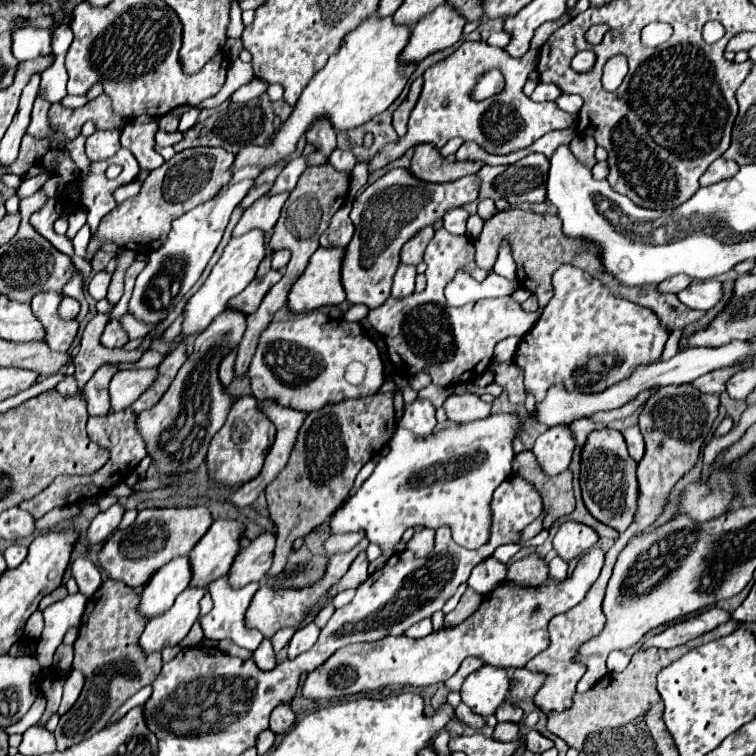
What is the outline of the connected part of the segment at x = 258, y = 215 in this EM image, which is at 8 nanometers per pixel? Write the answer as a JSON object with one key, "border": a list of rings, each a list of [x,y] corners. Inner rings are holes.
{"border":[[[286,192],[258,198],[248,210],[244,210],[232,236],[240,236],[252,228],[260,228],[264,232],[270,232],[274,228],[274,222],[280,218],[280,210],[282,210],[286,198],[288,198]]]}

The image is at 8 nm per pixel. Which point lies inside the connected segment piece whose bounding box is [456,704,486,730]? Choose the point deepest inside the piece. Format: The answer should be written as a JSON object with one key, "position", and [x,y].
{"position":[463,713]}

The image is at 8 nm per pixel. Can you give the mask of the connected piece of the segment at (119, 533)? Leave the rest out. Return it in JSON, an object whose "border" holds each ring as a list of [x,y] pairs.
{"border":[[[206,506],[190,508],[144,508],[138,512],[134,524],[126,530],[116,530],[98,554],[98,568],[112,580],[120,580],[130,588],[146,586],[158,568],[168,564],[174,556],[190,554],[198,540],[212,526],[212,516]]]}

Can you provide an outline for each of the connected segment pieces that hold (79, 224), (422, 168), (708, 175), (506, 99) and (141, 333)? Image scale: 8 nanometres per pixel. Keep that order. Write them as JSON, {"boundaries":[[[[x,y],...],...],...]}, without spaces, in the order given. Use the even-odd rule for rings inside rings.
{"boundaries":[[[[78,210],[71,213],[71,215],[68,218],[69,228],[66,233],[66,236],[72,240],[75,237],[78,230],[80,230],[83,227],[83,225],[86,224],[86,220],[87,216],[86,212],[84,211]]],[[[416,146],[414,160],[408,170],[414,178],[422,182],[454,182],[466,174],[476,174],[484,166],[482,160],[476,162],[448,162],[434,146]]],[[[718,158],[700,178],[700,186],[708,186],[708,184],[716,184],[724,178],[732,178],[732,174],[736,174],[738,170],[738,164],[732,162],[732,160],[726,160],[726,158]]],[[[464,42],[452,56],[430,66],[424,72],[424,88],[416,108],[412,110],[408,134],[398,142],[386,144],[370,160],[368,172],[372,174],[388,162],[402,158],[404,152],[408,148],[414,148],[416,144],[434,144],[440,150],[448,140],[460,136],[462,140],[474,140],[488,154],[510,154],[530,146],[550,130],[574,128],[576,116],[560,110],[556,102],[532,102],[522,94],[526,72],[532,72],[536,68],[536,54],[538,52],[530,48],[520,58],[508,58],[502,48],[488,46],[486,42]],[[492,66],[500,68],[506,78],[504,94],[498,94],[496,98],[484,102],[472,102],[468,98],[468,90],[472,88],[472,82],[476,82],[476,74],[480,74],[480,70],[492,70]]],[[[130,314],[122,316],[122,324],[124,324],[124,330],[128,332],[130,340],[144,338],[146,334],[150,334],[150,332],[156,328],[156,324],[146,324],[146,322],[142,322],[142,320],[136,320],[136,318],[132,318]]]]}

